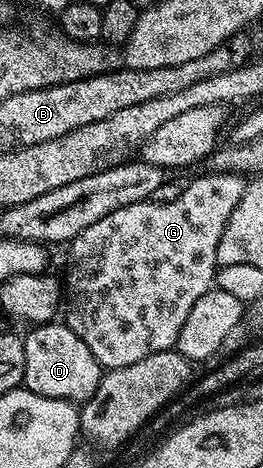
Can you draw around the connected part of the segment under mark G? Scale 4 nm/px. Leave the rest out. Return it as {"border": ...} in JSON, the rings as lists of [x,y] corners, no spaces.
{"border":[[[209,171],[207,175],[200,176],[197,180],[187,181],[184,184],[182,194],[178,194],[178,198],[174,202],[166,202],[165,204],[145,202],[134,206],[122,206],[122,210],[114,210],[114,214],[106,214],[106,218],[98,218],[98,222],[94,222],[94,226],[86,226],[86,230],[82,230],[82,234],[75,236],[67,245],[66,304],[68,300],[68,317],[66,317],[66,323],[70,330],[74,330],[74,334],[78,334],[78,338],[82,338],[82,342],[86,342],[86,346],[90,346],[90,354],[94,354],[101,369],[130,366],[130,362],[142,362],[142,358],[146,358],[150,354],[175,349],[176,339],[182,330],[182,322],[186,322],[186,314],[190,314],[194,302],[198,302],[198,298],[202,298],[202,294],[206,294],[214,286],[218,271],[216,263],[218,242],[222,238],[224,227],[230,222],[230,214],[234,214],[234,208],[238,206],[238,202],[242,202],[246,180],[243,175],[234,172]]]}

